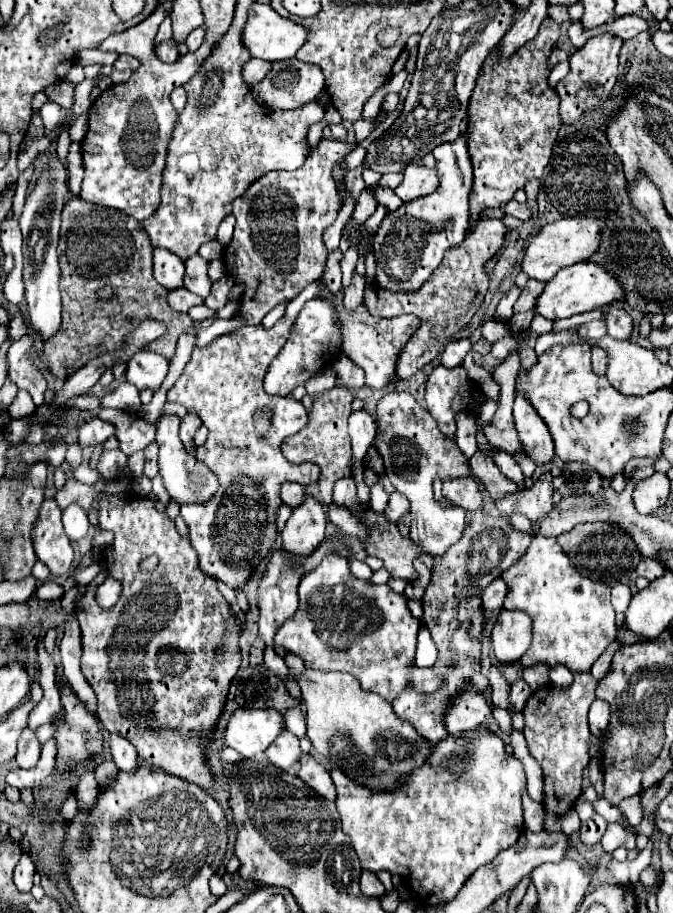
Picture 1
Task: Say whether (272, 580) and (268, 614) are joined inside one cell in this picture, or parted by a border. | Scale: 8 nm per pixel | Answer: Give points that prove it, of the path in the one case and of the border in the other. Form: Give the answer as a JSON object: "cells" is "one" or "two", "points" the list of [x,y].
{"cells":"one","points":[[263,589]]}

